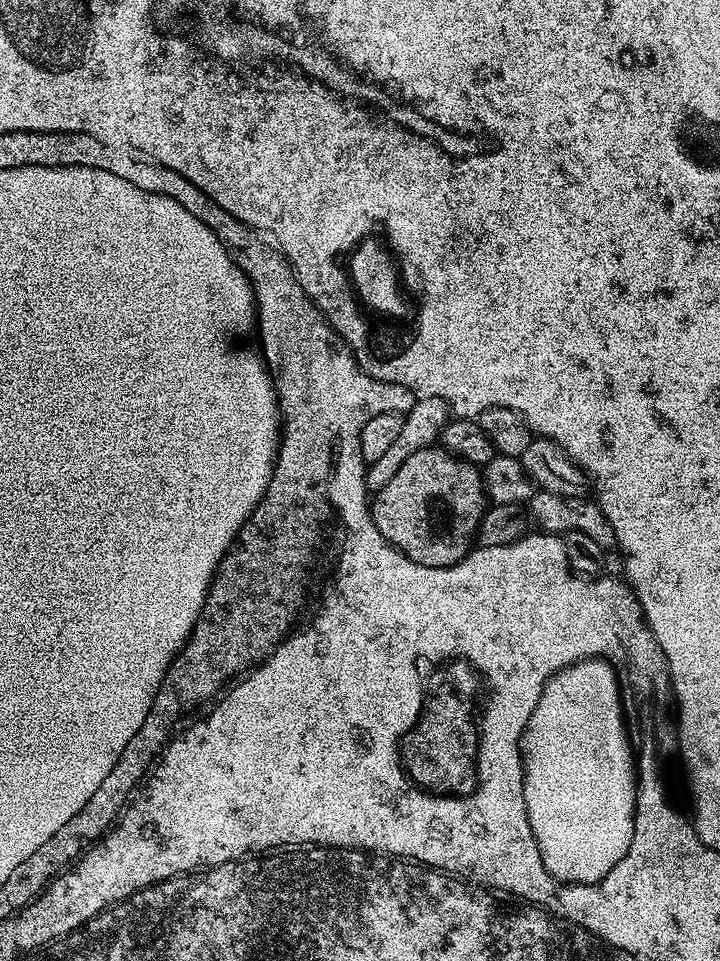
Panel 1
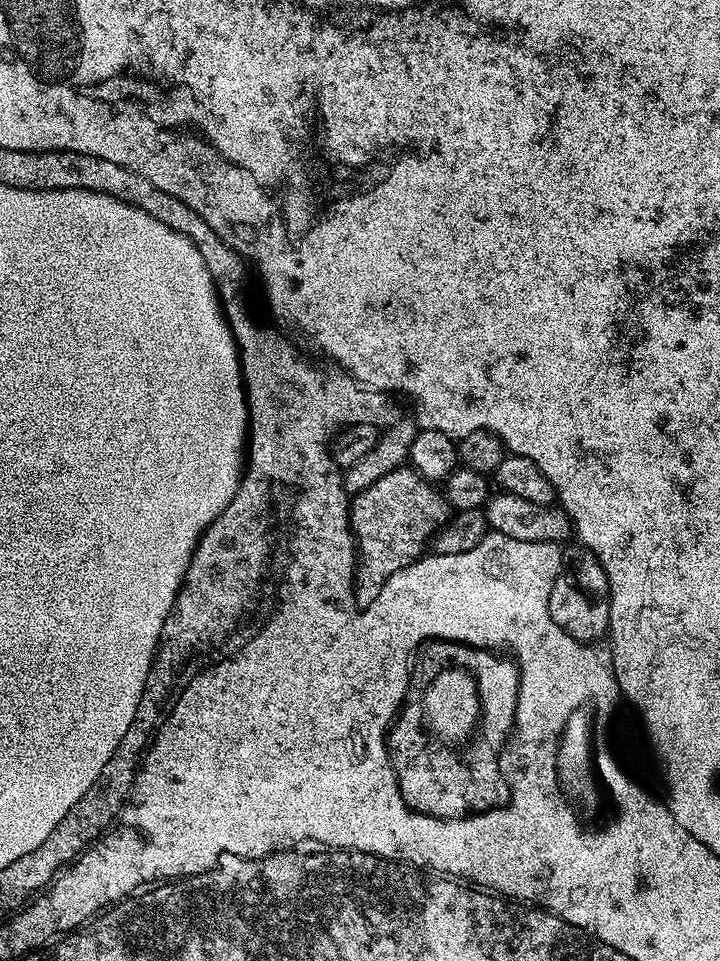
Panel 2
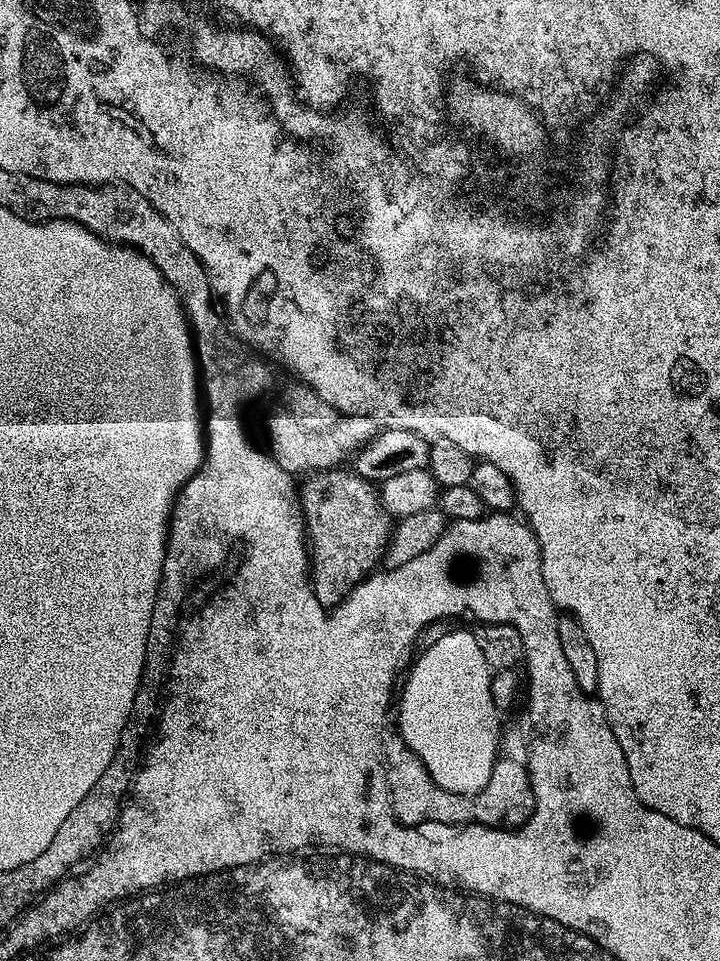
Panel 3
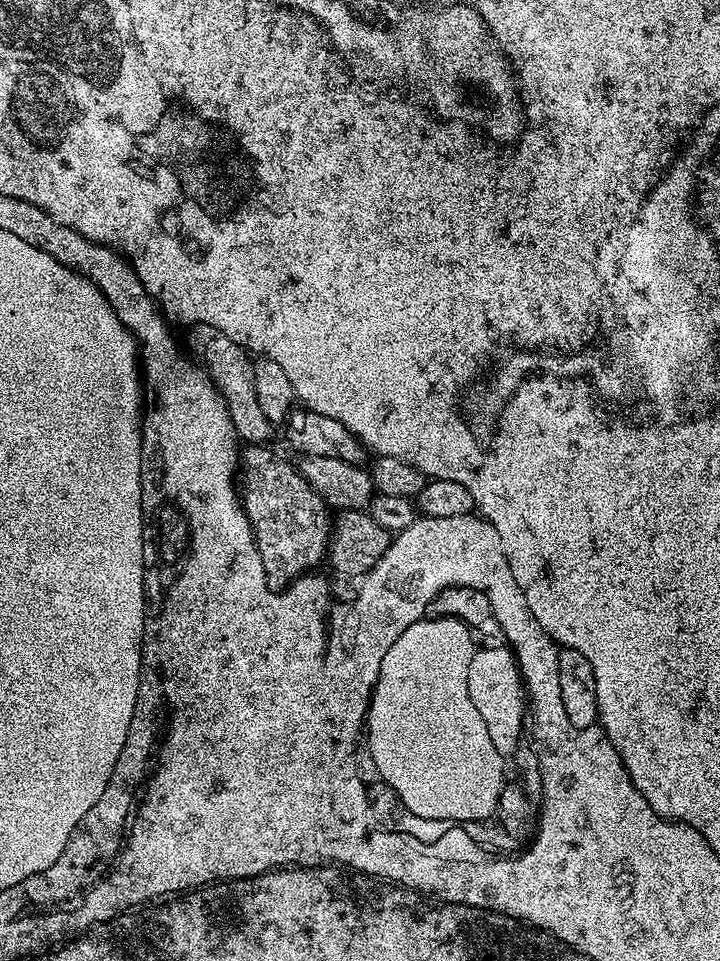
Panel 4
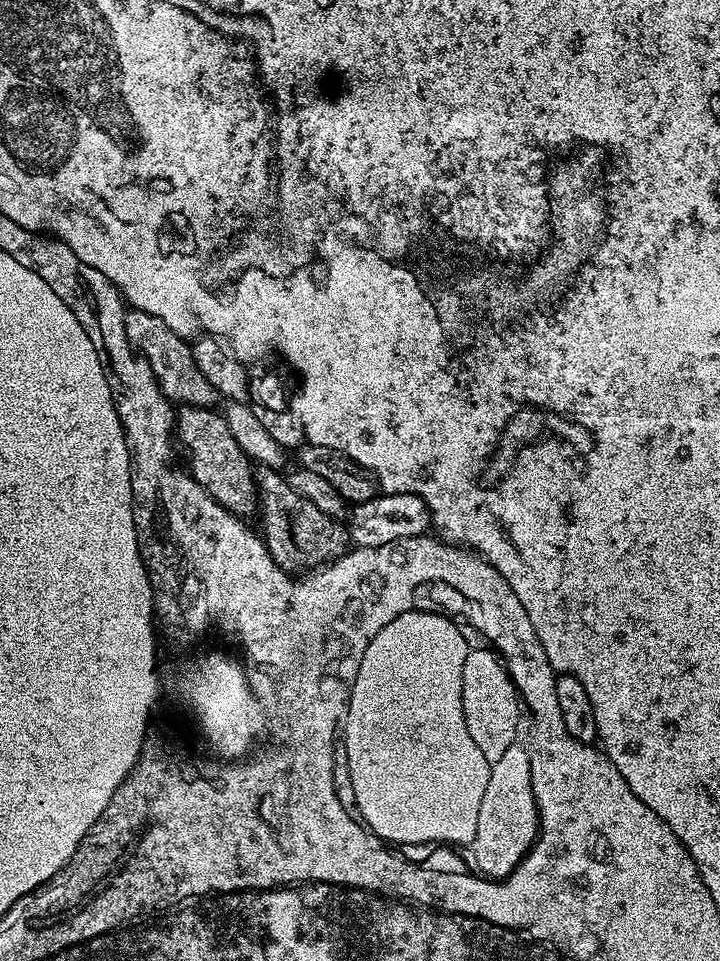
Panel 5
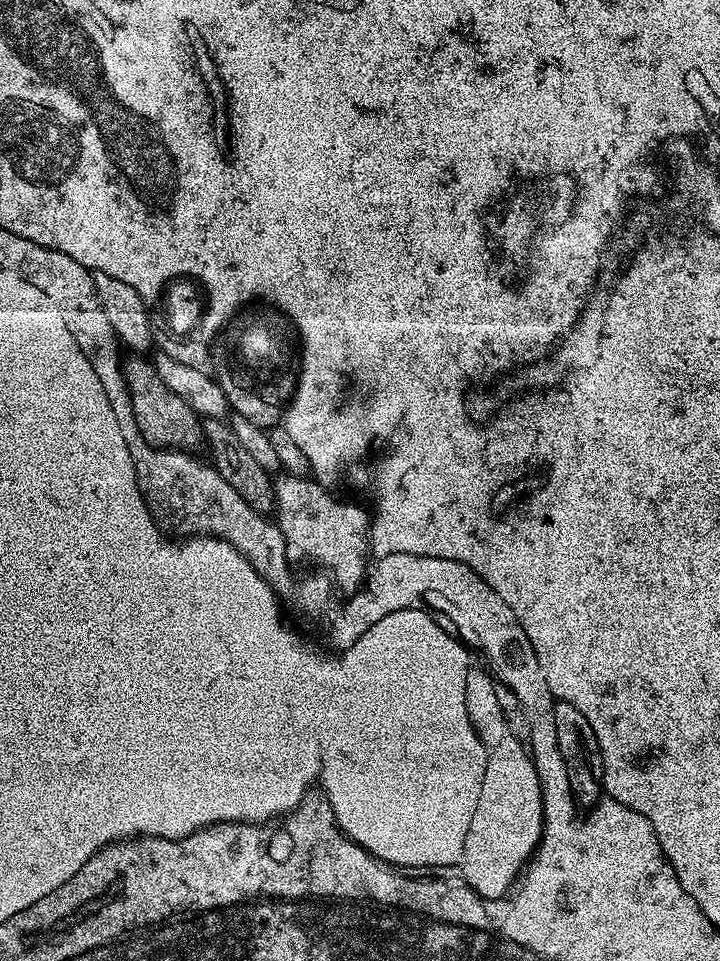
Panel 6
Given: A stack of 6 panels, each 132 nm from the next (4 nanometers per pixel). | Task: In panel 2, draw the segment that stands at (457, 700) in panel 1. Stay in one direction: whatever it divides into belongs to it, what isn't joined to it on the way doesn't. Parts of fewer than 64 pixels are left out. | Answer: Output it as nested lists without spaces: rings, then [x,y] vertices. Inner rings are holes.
[[[432,640],[427,648],[428,653],[420,660],[420,672],[425,681],[434,679],[445,666],[471,672],[480,699],[480,722],[467,745],[469,748],[459,756],[448,749],[451,747],[447,743],[430,735],[429,729],[422,723],[419,703],[405,703],[386,737],[388,757],[402,798],[414,814],[421,812],[443,820],[460,820],[463,816],[502,808],[508,802],[508,785],[500,768],[500,758],[516,721],[520,668],[511,655],[491,648],[476,648],[472,644],[458,644],[454,640]]]

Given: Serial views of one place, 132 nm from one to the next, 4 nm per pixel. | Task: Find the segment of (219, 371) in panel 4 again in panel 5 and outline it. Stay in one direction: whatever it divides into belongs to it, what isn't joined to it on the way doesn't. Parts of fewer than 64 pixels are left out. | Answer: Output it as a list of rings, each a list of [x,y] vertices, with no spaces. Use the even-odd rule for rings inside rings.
[[[133,307],[125,311],[124,325],[126,336],[133,349],[146,358],[160,389],[169,400],[173,402],[181,400],[179,402],[181,405],[193,404],[199,408],[211,408],[217,403],[216,388],[210,386],[206,374],[202,374],[202,370],[196,364],[195,356],[192,355],[189,341],[181,333],[170,330],[170,326],[162,322],[162,318],[154,318],[154,314],[146,314]]]

